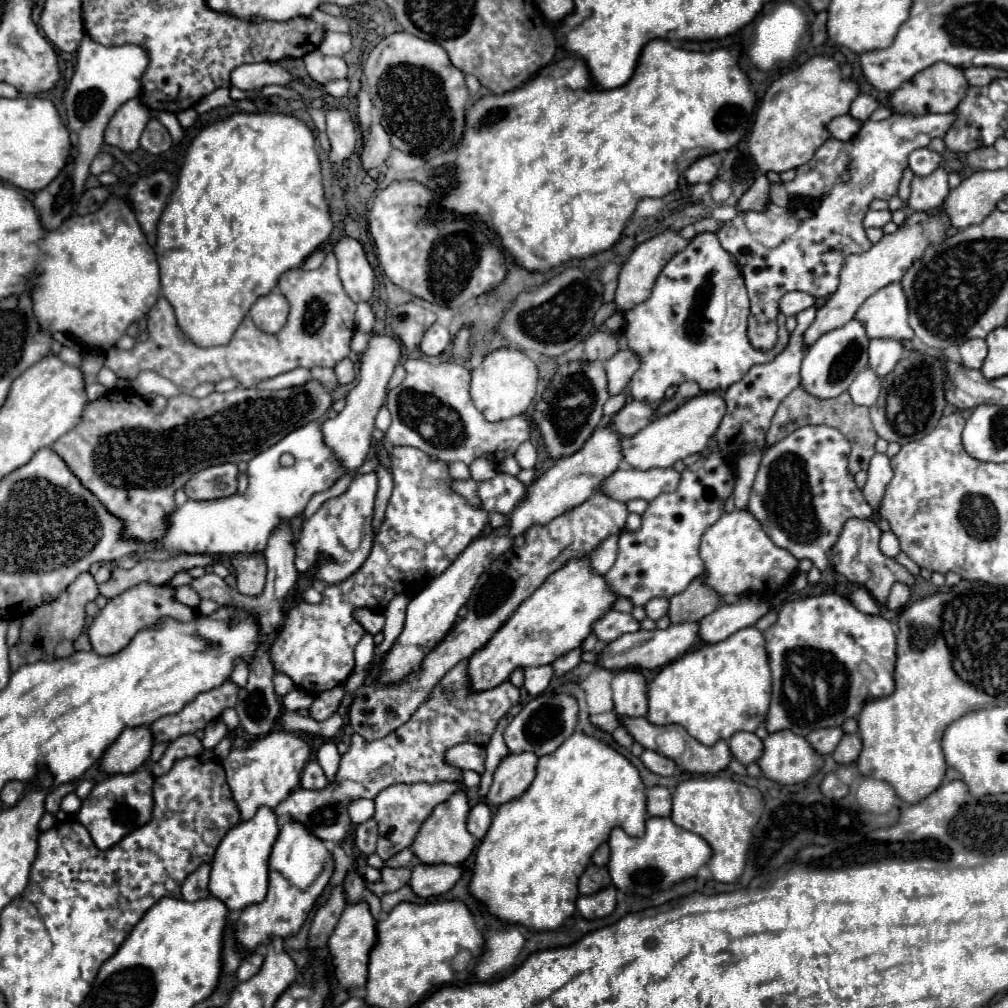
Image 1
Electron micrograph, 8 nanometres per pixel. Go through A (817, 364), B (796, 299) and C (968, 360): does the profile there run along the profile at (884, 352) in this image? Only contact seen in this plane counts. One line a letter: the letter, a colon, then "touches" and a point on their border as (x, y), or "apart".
A: touches (868, 353)
B: apart
C: apart

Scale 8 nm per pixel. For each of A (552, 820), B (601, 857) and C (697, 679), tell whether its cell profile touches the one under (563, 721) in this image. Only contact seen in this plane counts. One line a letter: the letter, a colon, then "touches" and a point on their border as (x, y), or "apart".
A: touches (559, 745)
B: apart
C: apart

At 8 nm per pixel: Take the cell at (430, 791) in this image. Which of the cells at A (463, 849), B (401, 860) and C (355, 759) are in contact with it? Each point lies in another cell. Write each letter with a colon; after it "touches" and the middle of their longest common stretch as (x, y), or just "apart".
A: touches (431, 812)
B: touches (397, 853)
C: touches (416, 782)

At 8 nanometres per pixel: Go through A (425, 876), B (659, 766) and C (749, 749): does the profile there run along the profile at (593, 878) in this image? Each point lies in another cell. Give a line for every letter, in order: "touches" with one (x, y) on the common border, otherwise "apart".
A: apart
B: apart
C: apart

